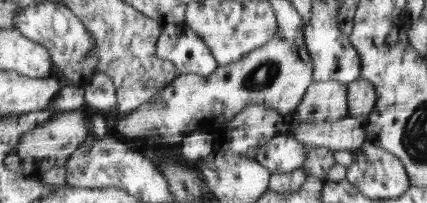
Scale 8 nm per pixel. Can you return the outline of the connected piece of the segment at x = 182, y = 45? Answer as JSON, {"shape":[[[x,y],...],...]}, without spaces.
{"shape":[[[184,24],[163,27],[156,46],[157,56],[175,62],[182,74],[209,76],[218,63],[203,39]]]}

